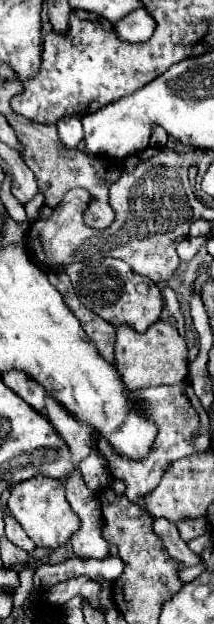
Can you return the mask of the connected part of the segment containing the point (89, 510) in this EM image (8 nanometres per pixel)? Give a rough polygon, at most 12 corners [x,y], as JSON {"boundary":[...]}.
{"boundary":[[79,472],[65,480],[67,502],[81,526],[71,536],[81,560],[105,560],[103,518]]}

